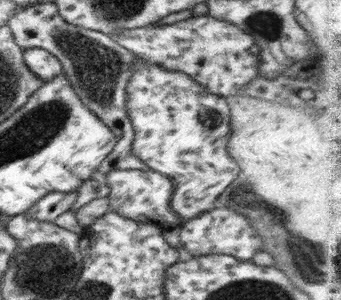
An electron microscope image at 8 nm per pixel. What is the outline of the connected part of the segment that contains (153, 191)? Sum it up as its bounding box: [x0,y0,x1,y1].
[105,169,183,227]

